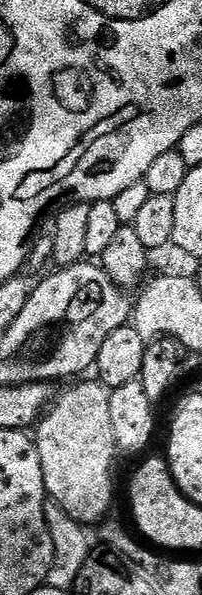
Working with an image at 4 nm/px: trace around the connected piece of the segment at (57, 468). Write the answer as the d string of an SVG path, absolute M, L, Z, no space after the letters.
M89 379L78 380L73 383L78 385L73 385L62 393L60 390L54 396L53 404L46 408L35 426L35 440L39 463L43 463L46 494L64 513L71 515L71 519L86 527L92 527L110 516L109 508L113 505L113 456L118 456L119 450L115 443L115 431L111 431L110 390L100 380L85 380Z

